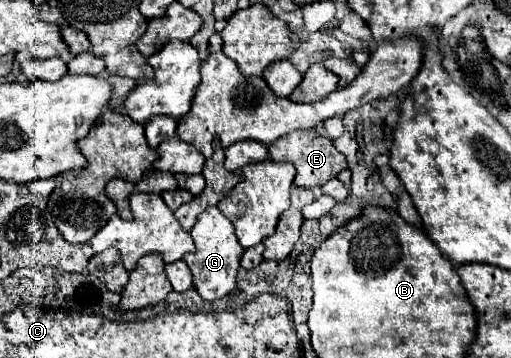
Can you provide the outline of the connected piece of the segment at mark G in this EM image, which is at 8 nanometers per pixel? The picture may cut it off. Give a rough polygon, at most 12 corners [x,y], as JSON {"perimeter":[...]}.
{"perimeter":[[218,207],[200,213],[184,261],[206,301],[236,287],[234,225]]}

